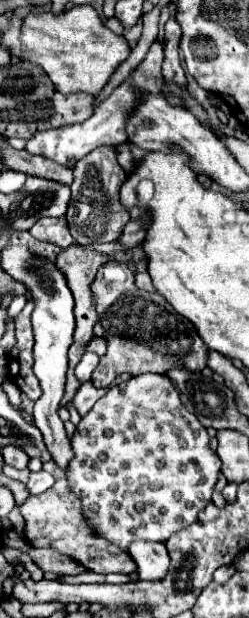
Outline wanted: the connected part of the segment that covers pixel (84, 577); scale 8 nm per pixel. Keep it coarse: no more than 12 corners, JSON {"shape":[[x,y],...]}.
{"shape":[[82,571],[76,577],[62,575],[66,583],[128,583],[128,575],[96,575]]}

